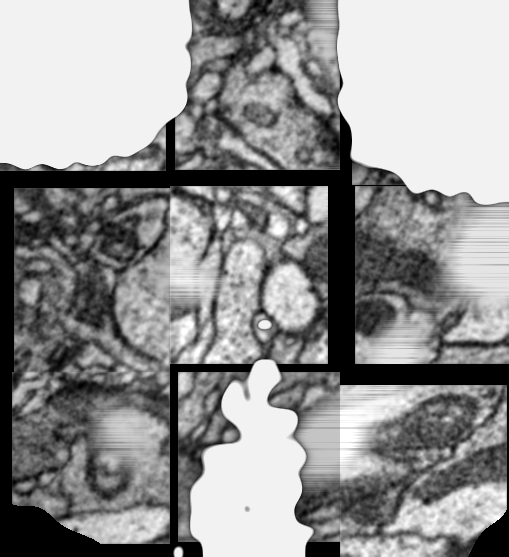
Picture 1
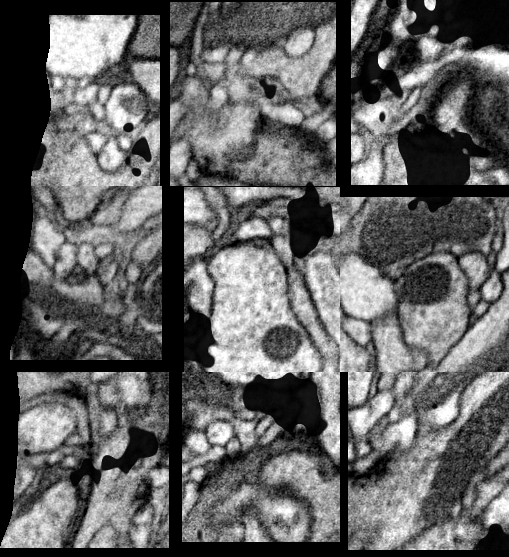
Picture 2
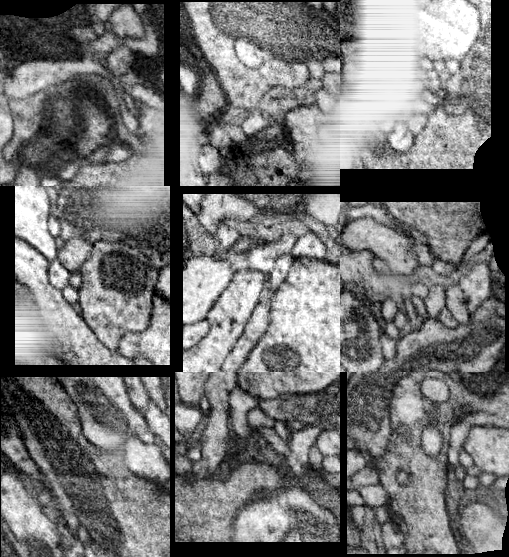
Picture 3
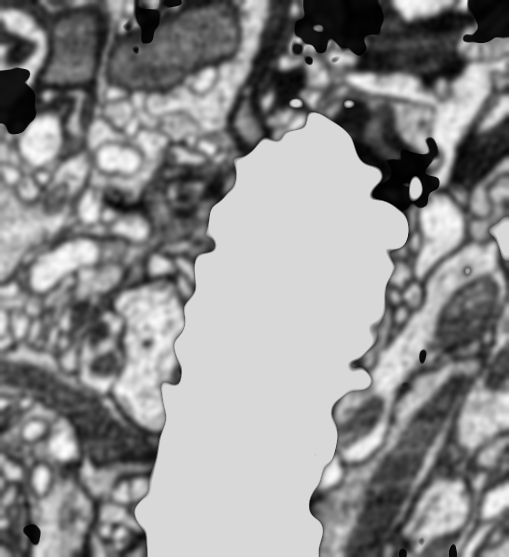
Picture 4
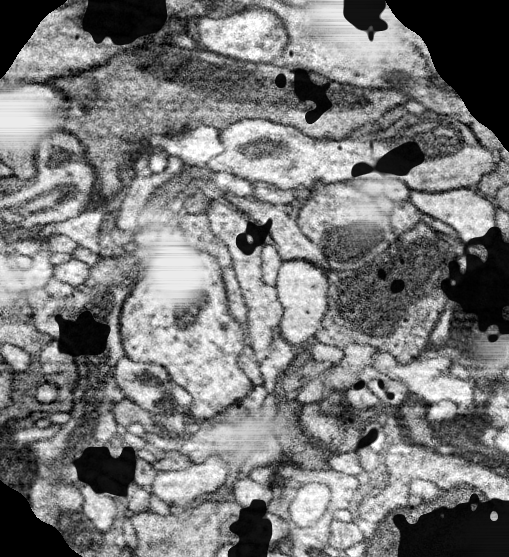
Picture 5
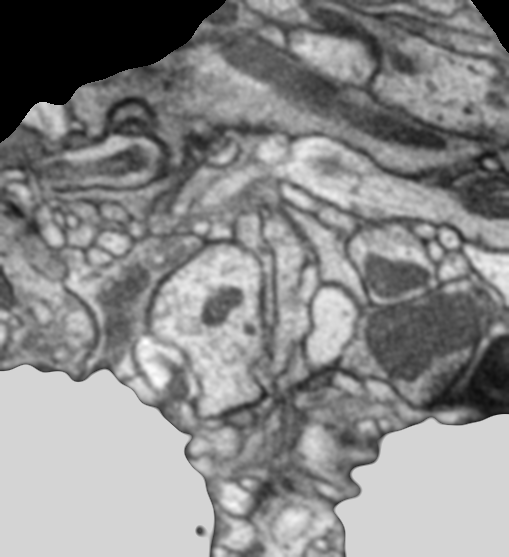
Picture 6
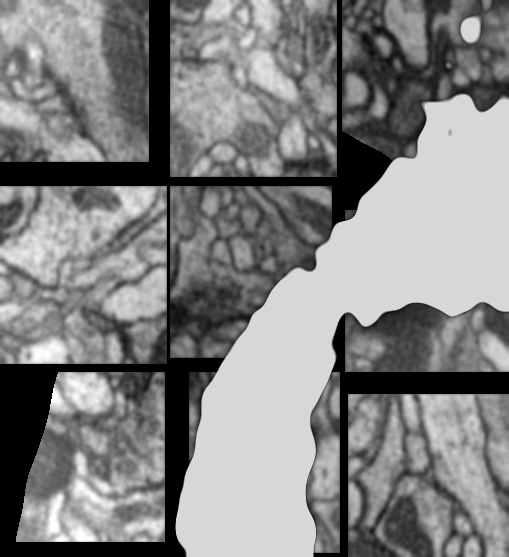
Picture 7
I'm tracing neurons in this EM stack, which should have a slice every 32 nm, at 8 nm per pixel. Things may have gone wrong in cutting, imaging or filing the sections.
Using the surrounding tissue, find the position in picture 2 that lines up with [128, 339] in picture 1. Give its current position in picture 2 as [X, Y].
[231, 384]

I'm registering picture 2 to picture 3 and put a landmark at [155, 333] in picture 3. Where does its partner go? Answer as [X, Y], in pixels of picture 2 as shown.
[393, 344]

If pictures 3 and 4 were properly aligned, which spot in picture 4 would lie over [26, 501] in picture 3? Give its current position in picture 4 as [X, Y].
[444, 507]

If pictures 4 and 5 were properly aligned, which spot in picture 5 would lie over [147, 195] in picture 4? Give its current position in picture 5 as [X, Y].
[300, 459]

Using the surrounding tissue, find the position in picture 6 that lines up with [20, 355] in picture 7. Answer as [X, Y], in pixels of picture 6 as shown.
[296, 462]

